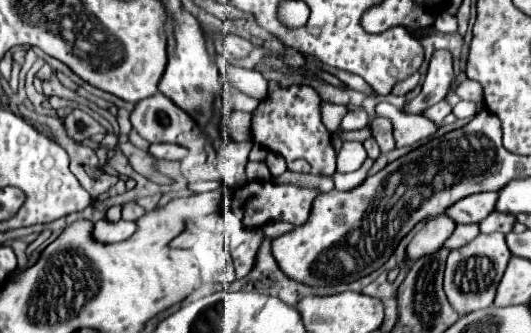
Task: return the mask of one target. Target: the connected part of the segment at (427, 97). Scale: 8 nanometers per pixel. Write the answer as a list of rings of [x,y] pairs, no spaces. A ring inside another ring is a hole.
[[[445,50],[433,52],[429,60],[429,74],[423,82],[423,90],[415,96],[408,105],[403,106],[403,112],[409,115],[423,115],[427,108],[443,100],[453,82],[453,60]]]

